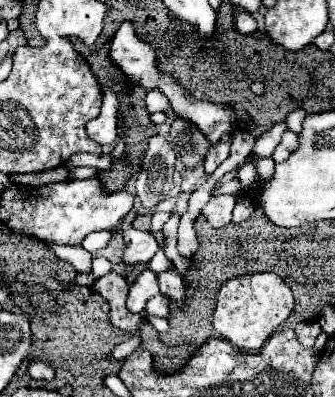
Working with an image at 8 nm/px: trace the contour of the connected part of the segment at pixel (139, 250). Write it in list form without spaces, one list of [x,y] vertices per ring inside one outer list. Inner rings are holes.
[[[131,212],[131,214],[125,216],[125,220],[121,224],[121,230],[123,230],[123,236],[125,236],[125,250],[121,254],[121,262],[125,266],[147,264],[147,262],[151,262],[151,258],[159,250],[159,244],[157,244],[157,240],[153,240],[151,232],[133,230],[135,218],[137,218],[137,214]]]

